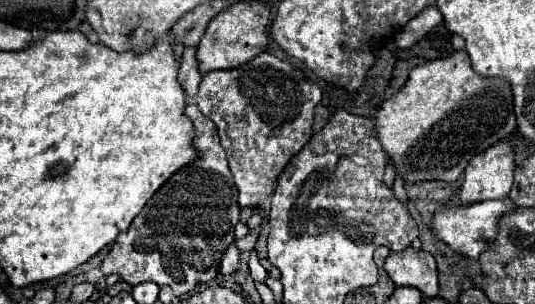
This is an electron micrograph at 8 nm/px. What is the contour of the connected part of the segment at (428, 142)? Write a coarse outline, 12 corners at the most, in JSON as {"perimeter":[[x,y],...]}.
{"perimeter":[[455,50],[377,108],[405,182],[455,182],[517,122]]}

